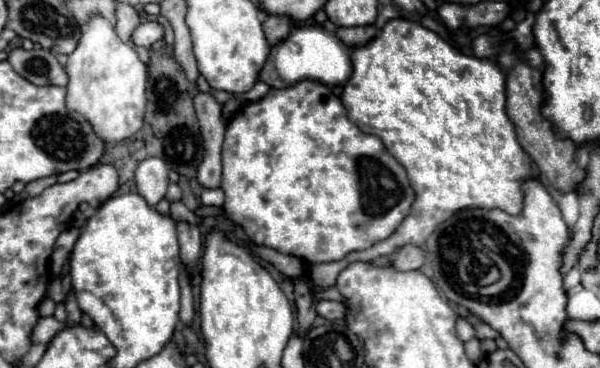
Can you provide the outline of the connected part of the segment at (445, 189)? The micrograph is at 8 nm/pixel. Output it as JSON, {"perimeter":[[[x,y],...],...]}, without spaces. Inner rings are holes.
{"perimeter":[[[392,19],[386,23],[386,27],[380,31],[380,35],[376,39],[372,39],[368,45],[364,47],[356,47],[352,49],[352,63],[354,63],[354,73],[350,77],[350,81],[344,85],[344,93],[342,93],[342,103],[344,107],[348,109],[348,115],[350,115],[350,121],[356,123],[364,133],[370,133],[370,135],[376,135],[384,141],[388,153],[392,153],[392,157],[396,157],[396,161],[400,161],[400,165],[404,165],[406,173],[408,173],[408,179],[412,181],[412,189],[416,193],[416,201],[412,203],[412,209],[408,213],[408,217],[400,223],[400,227],[396,229],[396,233],[392,237],[388,237],[386,241],[380,241],[376,245],[372,245],[370,249],[362,251],[360,259],[362,261],[372,261],[380,255],[392,255],[398,247],[406,245],[406,243],[412,243],[412,245],[422,245],[428,235],[436,229],[436,225],[444,223],[446,219],[450,219],[452,215],[456,215],[460,209],[502,209],[510,215],[520,215],[522,213],[522,207],[524,207],[524,191],[522,191],[522,185],[524,181],[530,179],[530,167],[524,159],[524,151],[516,139],[516,129],[514,129],[514,123],[508,119],[506,115],[506,109],[504,109],[504,103],[506,103],[506,75],[504,71],[500,69],[500,65],[492,59],[478,59],[478,57],[468,57],[460,51],[456,51],[450,43],[446,43],[442,37],[438,37],[436,33],[432,33],[430,29],[418,25],[418,23],[412,23],[412,21],[406,21],[406,19]]]}

